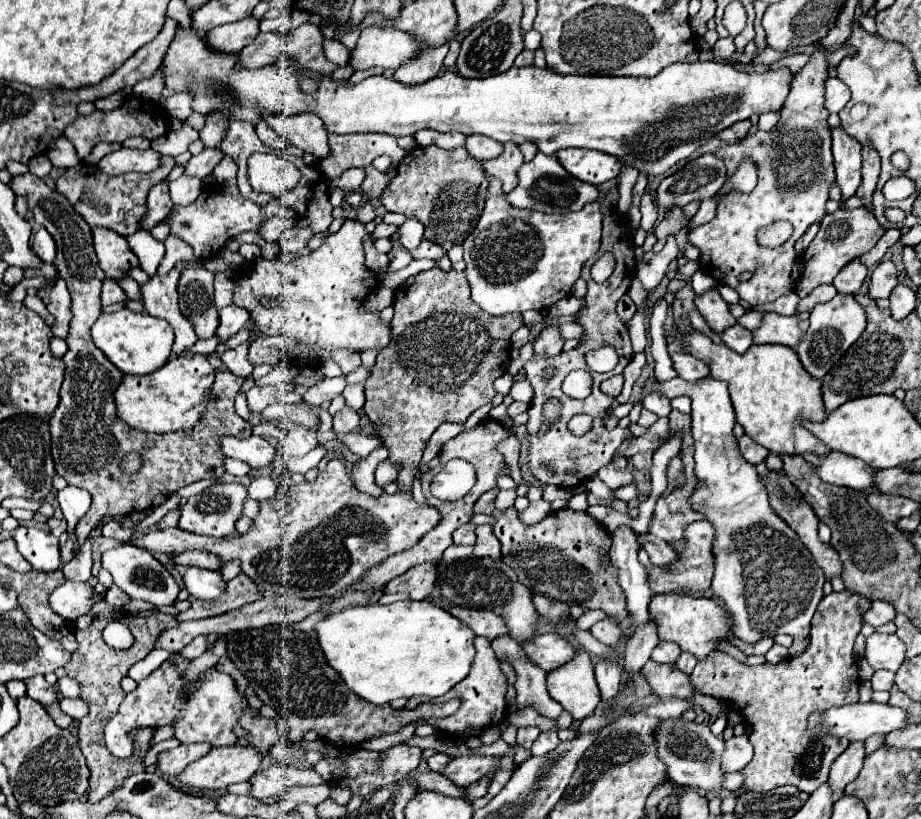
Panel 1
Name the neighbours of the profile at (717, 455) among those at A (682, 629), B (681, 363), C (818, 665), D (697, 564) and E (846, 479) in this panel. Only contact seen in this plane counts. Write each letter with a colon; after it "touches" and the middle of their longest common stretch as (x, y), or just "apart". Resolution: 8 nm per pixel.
A: touches (727, 611)
B: touches (693, 380)
C: touches (810, 630)
D: touches (712, 549)
E: apart

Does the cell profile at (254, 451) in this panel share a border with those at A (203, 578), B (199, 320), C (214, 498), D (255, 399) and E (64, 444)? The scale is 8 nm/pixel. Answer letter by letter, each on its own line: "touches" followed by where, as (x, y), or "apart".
A: apart
B: apart
C: apart
D: apart
E: touches (228, 434)

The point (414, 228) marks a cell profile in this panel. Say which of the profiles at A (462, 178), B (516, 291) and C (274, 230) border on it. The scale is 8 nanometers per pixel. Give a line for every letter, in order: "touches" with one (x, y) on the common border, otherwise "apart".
A: touches (420, 222)
B: apart
C: apart

